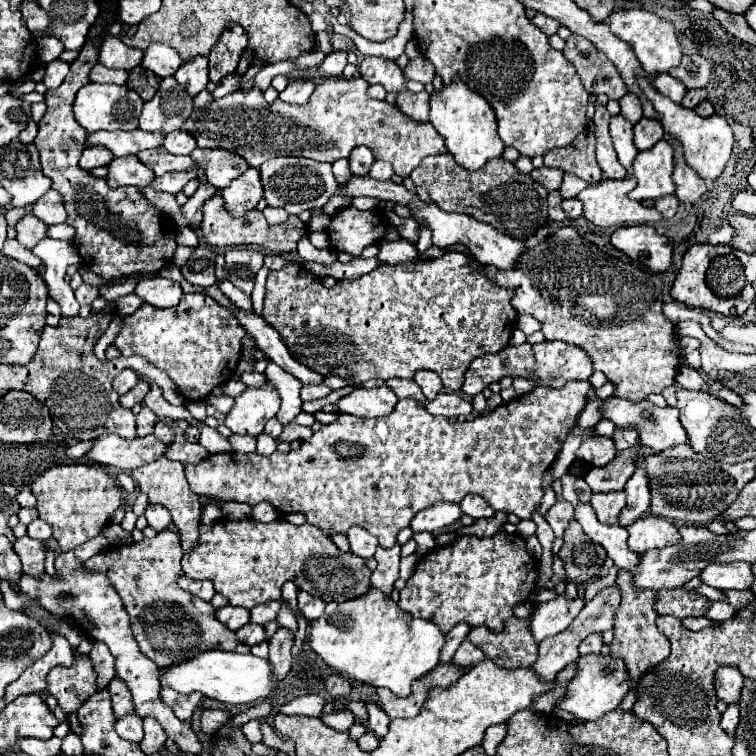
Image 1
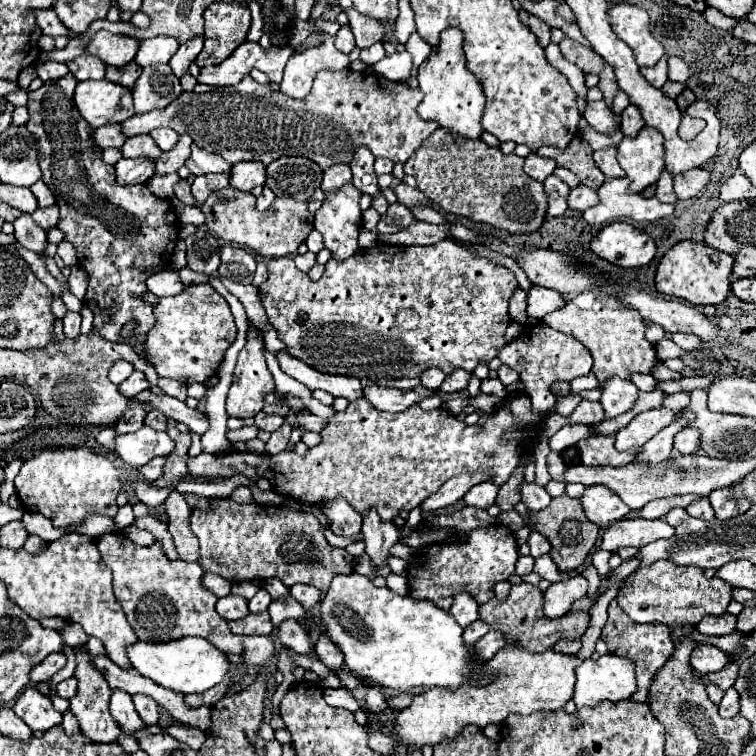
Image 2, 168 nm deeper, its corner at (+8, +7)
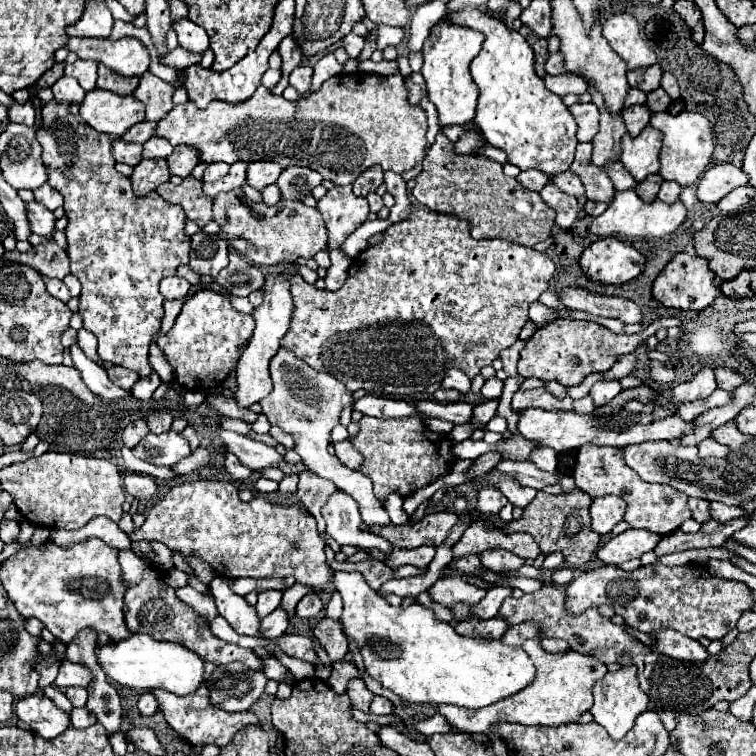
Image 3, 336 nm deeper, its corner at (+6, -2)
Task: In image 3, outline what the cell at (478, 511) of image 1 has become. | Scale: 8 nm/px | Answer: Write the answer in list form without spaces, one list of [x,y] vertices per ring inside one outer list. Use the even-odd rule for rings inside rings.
[[[482,488],[478,492],[476,510],[482,514],[498,514],[506,504],[508,504],[508,500],[498,488]]]

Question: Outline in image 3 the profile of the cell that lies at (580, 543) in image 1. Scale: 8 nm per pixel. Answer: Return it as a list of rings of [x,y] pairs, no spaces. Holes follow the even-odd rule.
[[[582,490],[562,492],[560,496],[538,492],[536,498],[530,502],[530,506],[524,508],[522,518],[508,522],[504,526],[504,532],[530,534],[538,542],[538,546],[544,554],[562,552],[566,566],[574,570],[574,568],[590,562],[598,550],[598,544],[600,544],[600,534],[590,530],[590,514],[588,514],[590,504],[592,504],[592,498]]]

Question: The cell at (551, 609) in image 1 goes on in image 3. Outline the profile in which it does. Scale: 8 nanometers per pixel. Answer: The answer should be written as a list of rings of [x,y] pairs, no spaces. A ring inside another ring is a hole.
[[[648,564],[632,572],[624,572],[616,566],[602,566],[598,570],[582,572],[566,586],[564,608],[568,614],[578,616],[588,606],[608,604],[624,622],[644,634],[656,634],[658,630],[672,628],[688,638],[720,640],[738,622],[744,610],[750,610],[754,600],[750,588],[736,580],[720,580],[708,574],[706,566],[660,566]]]

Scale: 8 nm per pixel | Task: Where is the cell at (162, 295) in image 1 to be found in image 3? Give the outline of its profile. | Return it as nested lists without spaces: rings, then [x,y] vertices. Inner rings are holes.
[[[170,276],[160,282],[160,294],[166,300],[184,300],[188,296],[188,292],[190,292],[190,284],[184,278]]]

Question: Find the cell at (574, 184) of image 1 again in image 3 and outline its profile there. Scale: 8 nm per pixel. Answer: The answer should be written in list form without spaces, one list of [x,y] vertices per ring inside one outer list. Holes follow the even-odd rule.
[[[562,172],[562,174],[554,176],[552,182],[554,182],[562,192],[566,192],[566,194],[570,194],[570,196],[576,196],[576,198],[582,198],[582,196],[584,196],[584,186],[582,186],[582,182],[578,180],[578,176],[572,174],[572,172]]]

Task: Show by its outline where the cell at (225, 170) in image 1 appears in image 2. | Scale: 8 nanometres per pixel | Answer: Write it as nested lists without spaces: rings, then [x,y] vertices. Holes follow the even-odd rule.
[[[192,145],[192,153],[186,161],[186,167],[190,169],[192,175],[208,175],[208,173],[222,173],[224,169],[230,169],[230,163],[226,163],[218,153],[196,149],[196,145]]]

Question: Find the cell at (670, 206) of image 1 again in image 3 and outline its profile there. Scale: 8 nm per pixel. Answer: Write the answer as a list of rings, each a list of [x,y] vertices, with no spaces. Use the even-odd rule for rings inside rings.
[[[662,182],[660,192],[658,192],[658,198],[662,202],[666,202],[666,204],[674,204],[674,202],[678,202],[680,190],[682,190],[682,186],[676,184],[676,182]]]

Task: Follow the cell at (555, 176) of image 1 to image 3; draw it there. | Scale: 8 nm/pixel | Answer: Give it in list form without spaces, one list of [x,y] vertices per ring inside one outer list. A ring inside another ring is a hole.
[[[530,168],[530,170],[524,170],[524,172],[518,174],[518,182],[520,182],[524,188],[528,188],[528,190],[540,192],[540,190],[550,182],[550,176],[548,176],[548,174],[542,174],[540,170]]]

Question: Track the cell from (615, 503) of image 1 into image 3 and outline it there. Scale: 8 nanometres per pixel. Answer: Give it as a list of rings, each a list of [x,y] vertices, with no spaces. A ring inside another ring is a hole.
[[[600,496],[592,500],[590,516],[592,516],[592,530],[598,534],[608,534],[612,528],[624,520],[626,502],[618,496]]]

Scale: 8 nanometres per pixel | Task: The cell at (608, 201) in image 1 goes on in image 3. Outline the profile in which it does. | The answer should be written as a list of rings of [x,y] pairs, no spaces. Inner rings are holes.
[[[634,190],[616,192],[612,202],[608,204],[608,210],[594,218],[590,224],[590,232],[596,236],[636,236],[636,238],[662,238],[666,234],[672,234],[682,222],[686,220],[686,208],[682,202],[676,202],[672,206],[654,200],[650,204],[642,202]]]

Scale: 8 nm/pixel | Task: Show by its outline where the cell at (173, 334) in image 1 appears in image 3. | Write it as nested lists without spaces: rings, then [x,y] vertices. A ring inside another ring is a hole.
[[[204,288],[184,300],[182,312],[178,314],[174,326],[166,334],[160,334],[156,344],[164,352],[168,364],[174,370],[174,378],[184,390],[210,392],[218,388],[224,382],[228,370],[236,366],[240,348],[250,340],[252,330],[252,316],[236,312],[222,294]]]

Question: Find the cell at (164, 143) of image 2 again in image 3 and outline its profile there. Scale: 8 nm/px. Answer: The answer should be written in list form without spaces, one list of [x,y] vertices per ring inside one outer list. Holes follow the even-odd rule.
[[[150,138],[146,144],[144,144],[144,152],[142,156],[144,158],[168,158],[172,154],[172,144],[166,142],[166,138]]]

